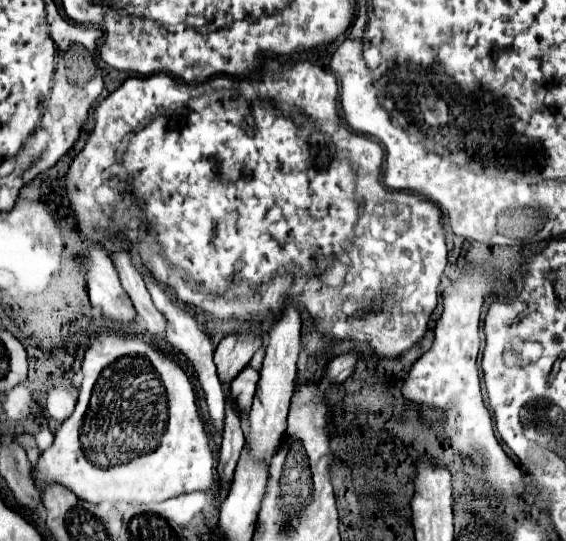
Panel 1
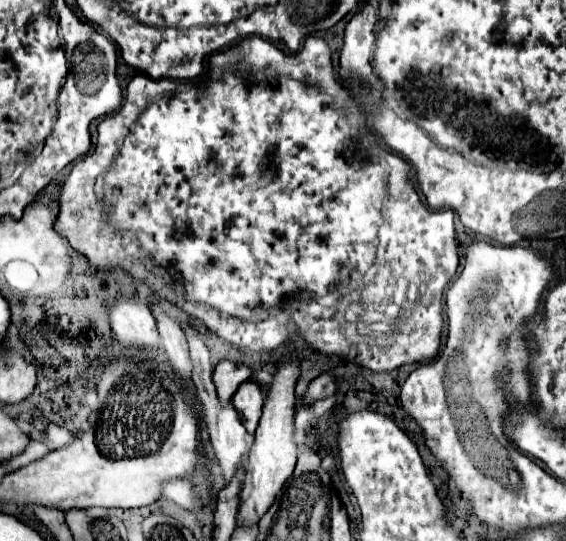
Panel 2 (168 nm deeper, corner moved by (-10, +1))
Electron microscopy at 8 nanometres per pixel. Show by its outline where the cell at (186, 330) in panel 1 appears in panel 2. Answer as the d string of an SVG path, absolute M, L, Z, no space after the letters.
M183 325L183 331L185 331L185 337L189 341L189 351L191 351L191 361L193 361L193 377L191 379L197 387L197 399L201 401L201 407L203 407L203 415L205 415L205 423L207 423L207 429L209 429L211 445L215 449L215 455L217 455L219 465L223 469L225 481L229 481L233 477L235 469L243 467L243 461L245 461L245 455L247 455L247 445L245 445L245 433L247 431L243 429L235 407L231 403L223 405L217 397L217 389L215 389L215 383L213 383L213 365L209 361L209 349L203 343L203 337L191 325Z

